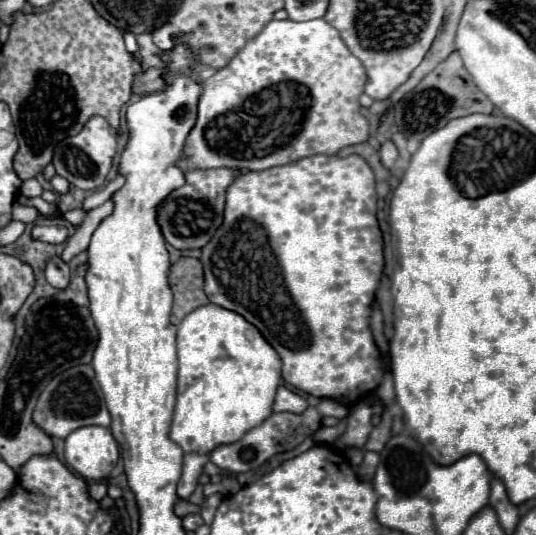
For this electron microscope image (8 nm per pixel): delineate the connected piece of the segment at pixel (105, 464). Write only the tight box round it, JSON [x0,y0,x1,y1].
[65,427,117,481]

